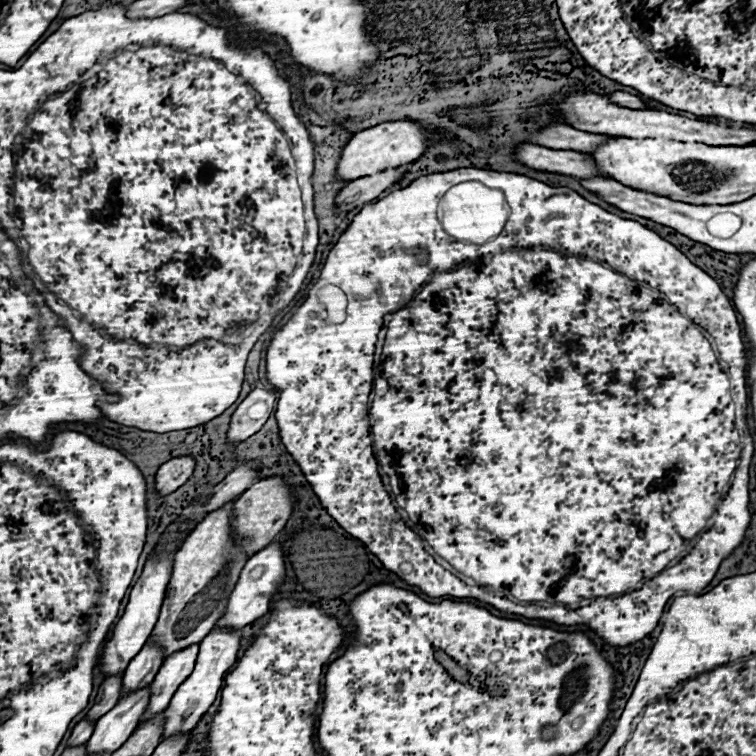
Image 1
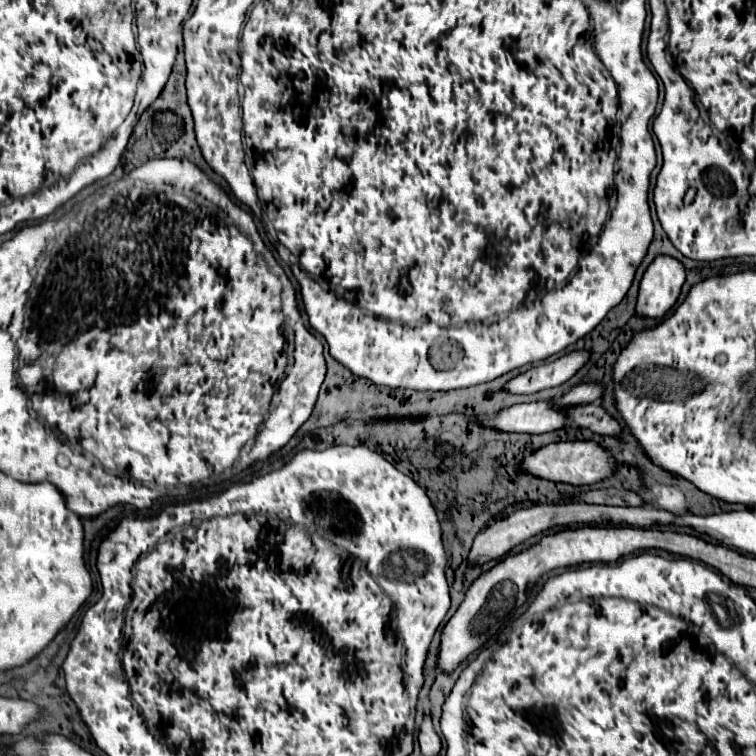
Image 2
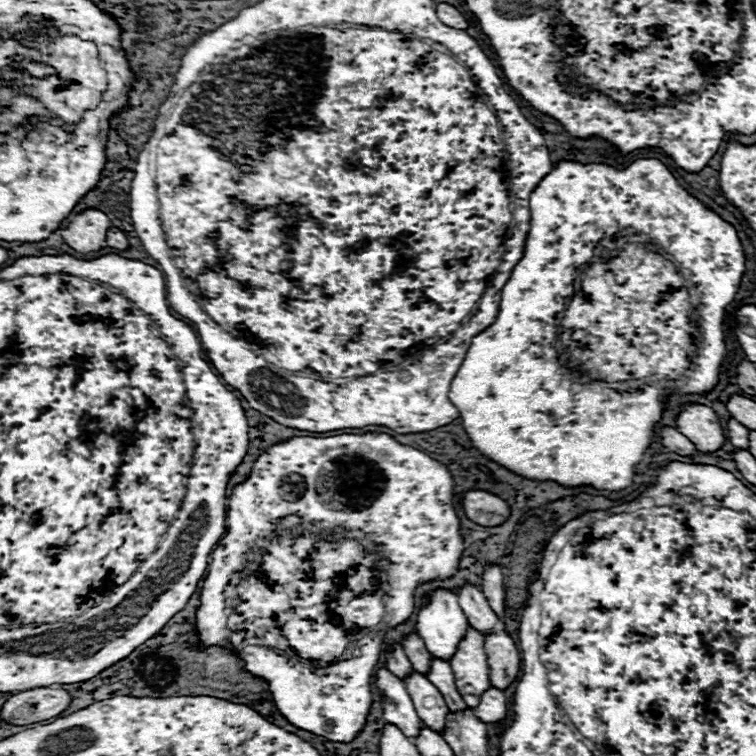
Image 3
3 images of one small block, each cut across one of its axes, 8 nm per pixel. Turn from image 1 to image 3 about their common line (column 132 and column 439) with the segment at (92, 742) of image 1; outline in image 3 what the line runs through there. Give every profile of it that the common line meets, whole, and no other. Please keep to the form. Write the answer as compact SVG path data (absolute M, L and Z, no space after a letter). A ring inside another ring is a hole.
M412 670L412 674L404 682L406 682L406 690L410 692L410 698L414 700L414 708L418 712L420 720L426 726L442 732L448 706L444 702L444 696L440 694L440 690L434 684L430 684L430 680L424 674L420 674L416 670Z

